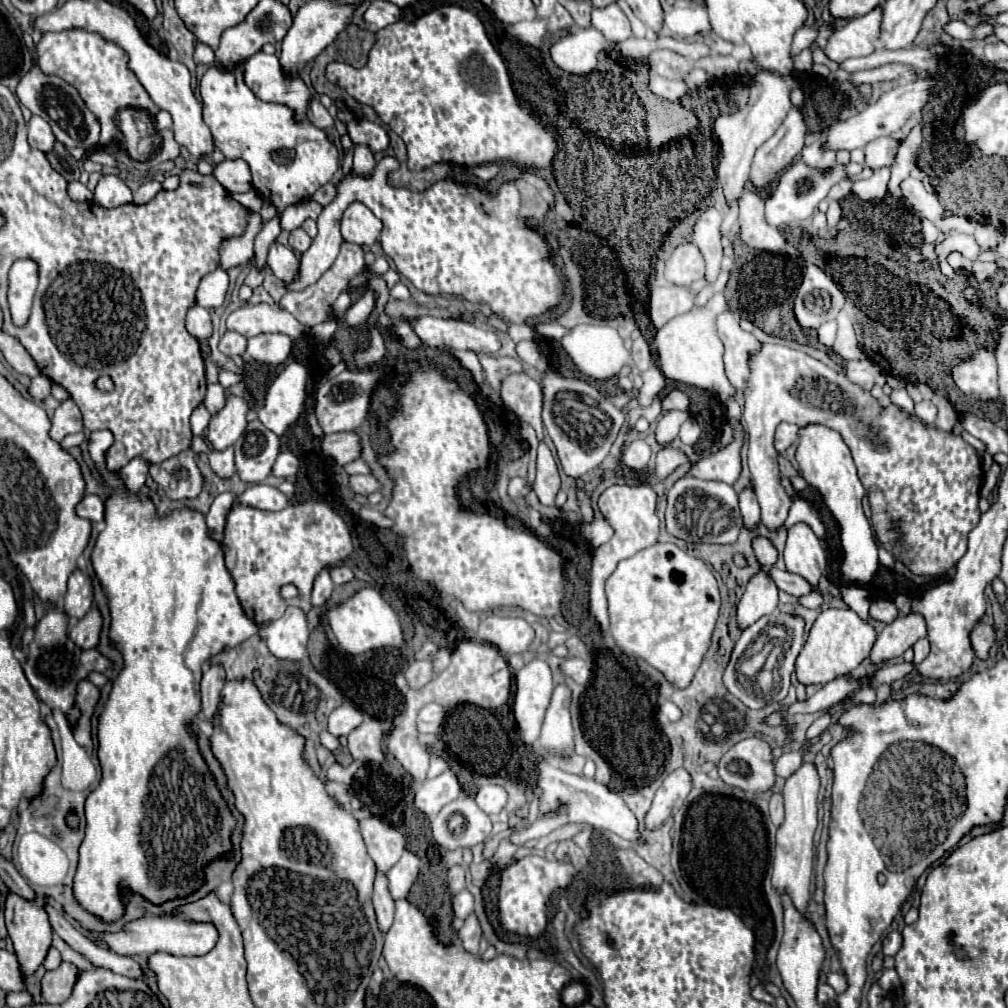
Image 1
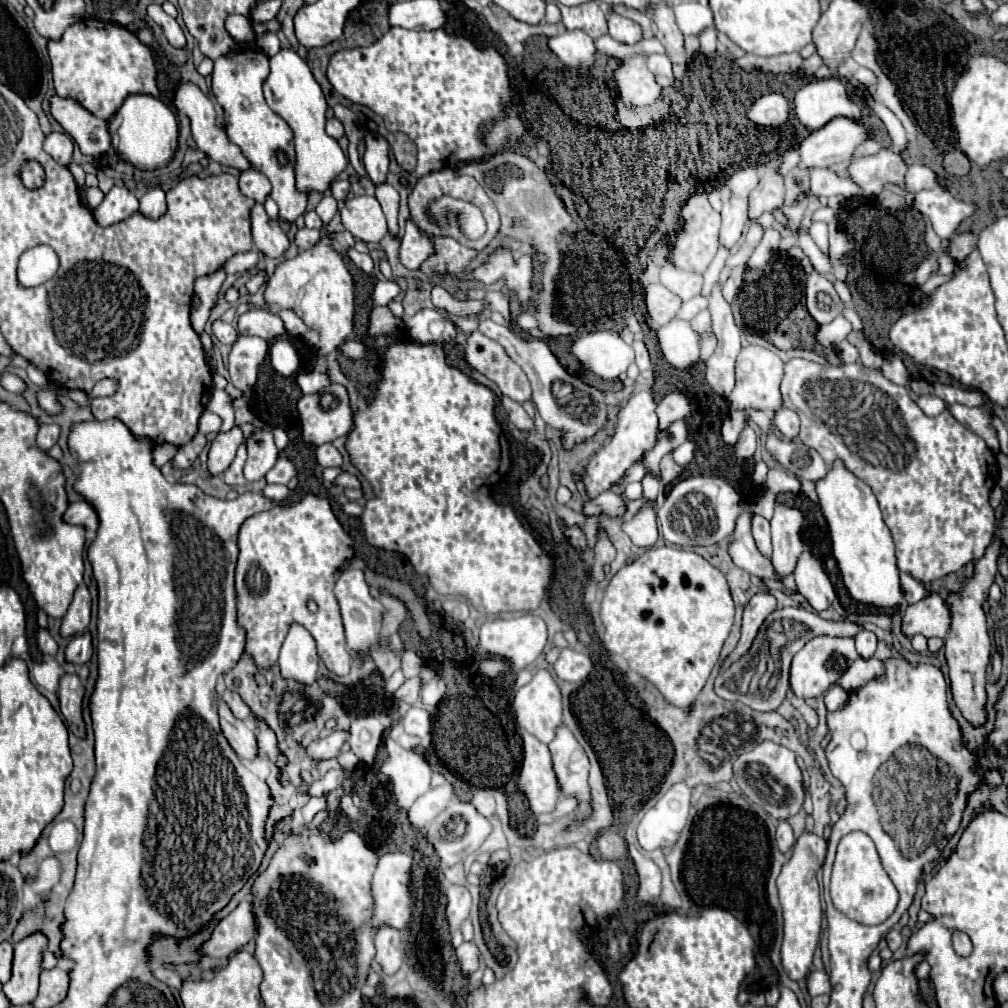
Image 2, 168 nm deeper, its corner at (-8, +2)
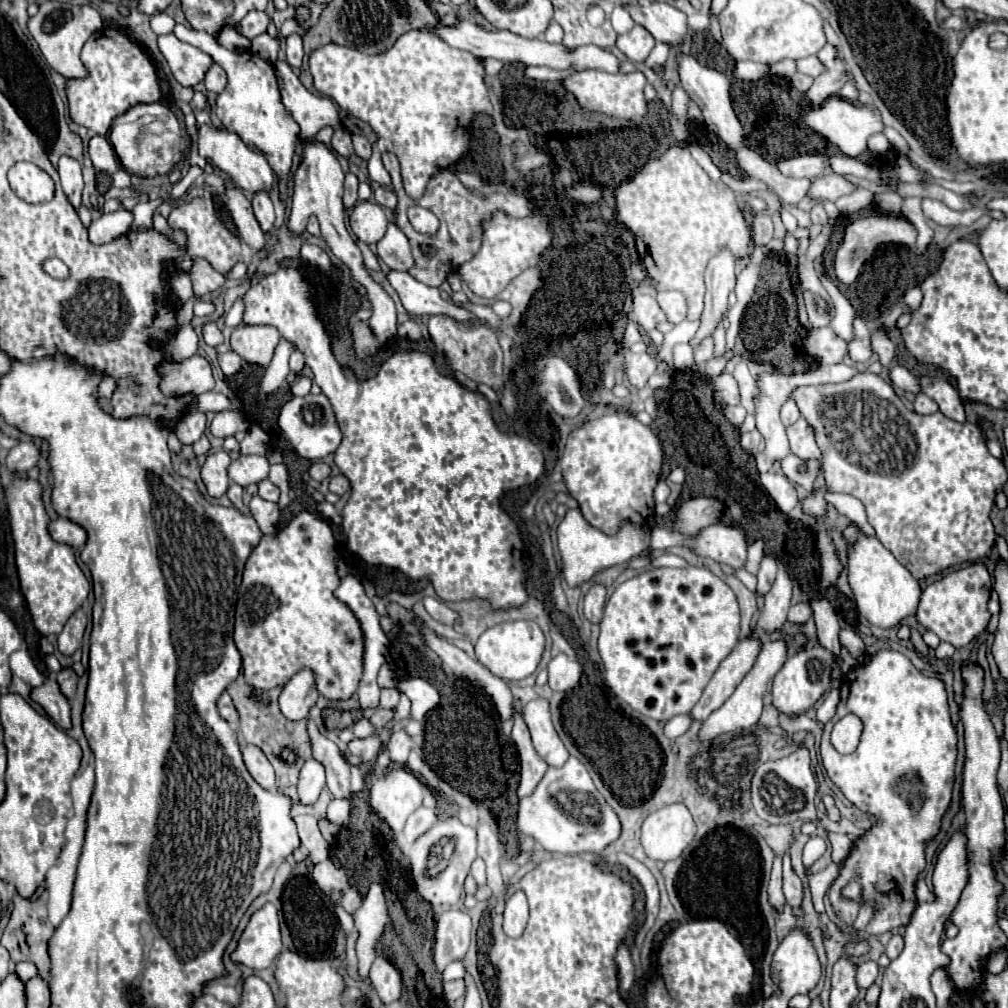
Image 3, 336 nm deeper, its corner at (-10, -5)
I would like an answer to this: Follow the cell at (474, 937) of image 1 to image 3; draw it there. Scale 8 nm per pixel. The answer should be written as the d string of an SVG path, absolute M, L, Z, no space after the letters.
M463 979L445 981L445 999L447 999L447 1003L453 1003L453 1001L457 1001L463 995L465 995L465 983L463 983Z

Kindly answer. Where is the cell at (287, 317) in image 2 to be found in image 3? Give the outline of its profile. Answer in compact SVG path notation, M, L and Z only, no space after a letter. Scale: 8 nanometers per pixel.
M281 339L277 349L275 349L275 355L263 375L263 381L261 381L261 391L259 391L259 399L263 401L267 397L267 393L273 393L277 391L285 377L289 375L289 355L295 351L295 343L291 343L289 339Z

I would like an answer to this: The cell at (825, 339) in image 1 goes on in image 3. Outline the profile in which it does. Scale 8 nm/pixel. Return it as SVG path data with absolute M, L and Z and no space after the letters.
M811 329L805 339L805 351L817 363L841 363L847 353L847 341L843 341L833 329Z

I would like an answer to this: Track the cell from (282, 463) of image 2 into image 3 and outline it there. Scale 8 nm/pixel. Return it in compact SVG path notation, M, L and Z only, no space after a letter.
M265 479L265 481L261 481L259 483L259 497L263 497L263 499L267 499L267 501L279 501L279 495L281 495L281 491L279 491L279 487L275 485L275 483L271 483L269 479Z

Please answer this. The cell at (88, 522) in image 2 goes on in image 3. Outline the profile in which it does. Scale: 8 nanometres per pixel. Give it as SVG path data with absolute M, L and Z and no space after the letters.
M55 519L49 523L49 533L59 543L69 543L75 549L81 549L87 543L87 531L79 527L79 523L71 523L71 519Z

